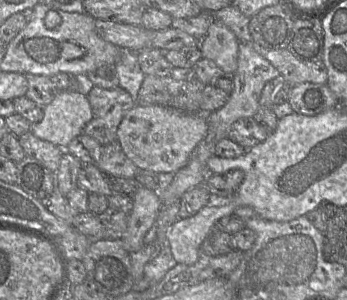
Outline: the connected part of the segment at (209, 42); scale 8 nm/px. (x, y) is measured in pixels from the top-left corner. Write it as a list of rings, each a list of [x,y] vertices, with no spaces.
[[[215,19],[200,41],[202,57],[214,61],[224,71],[224,76],[232,77],[237,69],[239,42],[226,25]]]

